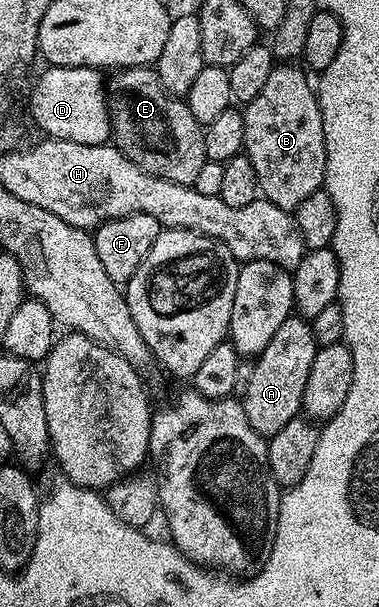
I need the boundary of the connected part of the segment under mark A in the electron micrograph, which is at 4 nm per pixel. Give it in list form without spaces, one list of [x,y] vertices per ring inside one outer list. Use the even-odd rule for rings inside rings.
[[[291,314],[269,339],[267,346],[253,361],[250,377],[245,377],[246,393],[240,396],[248,422],[261,436],[272,437],[280,426],[295,419],[302,412],[302,399],[308,382],[308,370],[312,370],[312,358],[316,358],[319,342],[314,336],[309,319]]]

